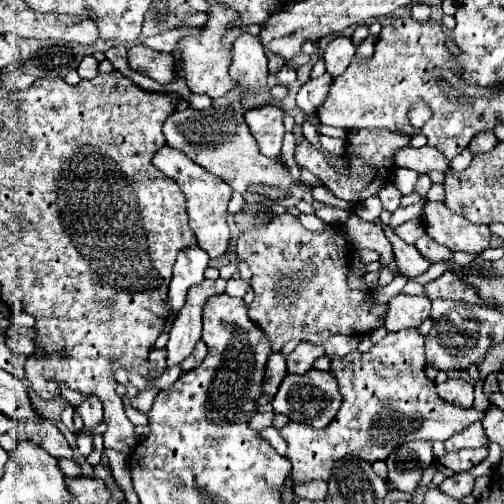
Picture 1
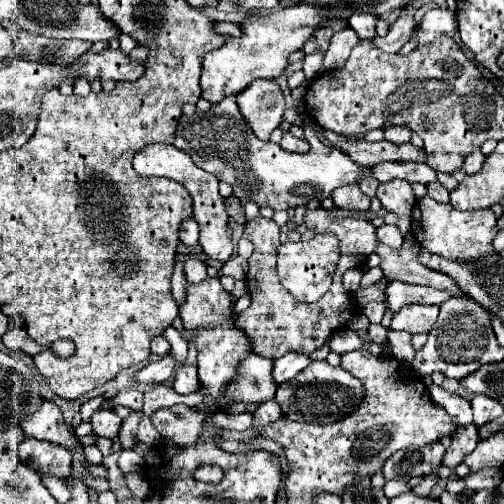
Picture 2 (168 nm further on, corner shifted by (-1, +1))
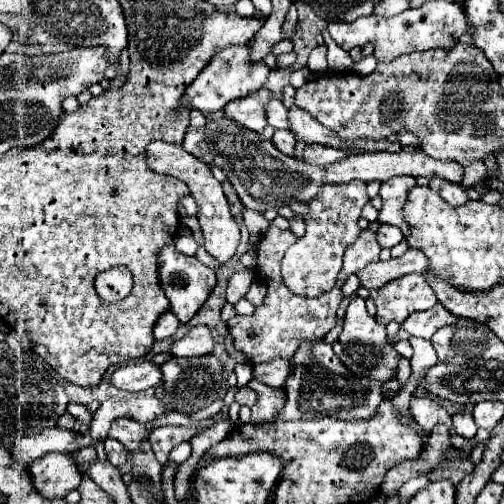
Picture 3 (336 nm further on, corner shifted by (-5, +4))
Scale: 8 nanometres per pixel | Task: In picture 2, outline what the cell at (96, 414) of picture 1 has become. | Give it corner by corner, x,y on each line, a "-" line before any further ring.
97,409
97,411
91,415
91,425
93,425
93,431
95,431
97,435
103,435
103,437
115,437
115,435
119,433
121,417
115,415
113,411

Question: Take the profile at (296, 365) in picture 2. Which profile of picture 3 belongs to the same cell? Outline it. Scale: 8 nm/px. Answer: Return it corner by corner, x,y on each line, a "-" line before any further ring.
271,360
265,364
253,364
253,378
271,388
281,388
287,376
289,376
289,360

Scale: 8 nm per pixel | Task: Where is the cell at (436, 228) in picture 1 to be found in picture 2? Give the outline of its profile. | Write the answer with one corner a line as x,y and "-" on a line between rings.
423,197
413,207
411,229
419,243
431,253
439,253
447,259
457,261
475,261
485,253
491,253
491,241
497,235
495,215
491,209
477,209
477,211
457,211
455,207
441,205
431,197

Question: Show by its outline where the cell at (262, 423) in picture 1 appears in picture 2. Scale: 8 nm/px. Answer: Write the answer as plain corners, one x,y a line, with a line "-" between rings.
237,413
237,415
231,415
231,417
225,417
225,415
217,415
213,417
213,423
217,427
223,427
223,429
235,429
235,431
247,431
253,427
253,413

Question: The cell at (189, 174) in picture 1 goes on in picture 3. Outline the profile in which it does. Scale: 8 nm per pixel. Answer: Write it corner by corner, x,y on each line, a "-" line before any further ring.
167,142
149,144
149,148
147,148
147,164
149,164
149,168
153,168
159,174
175,176
175,178
179,178
179,180
183,180
187,184
189,194
197,202
197,218
199,218
201,232
203,232
203,238
205,238
203,246
221,266
227,264
233,258
233,254
235,254
235,250
239,246
239,226
237,226
235,218
231,216
227,198
223,194
223,188
213,178
209,166
205,162
197,160
195,156
189,156
181,146
167,144

